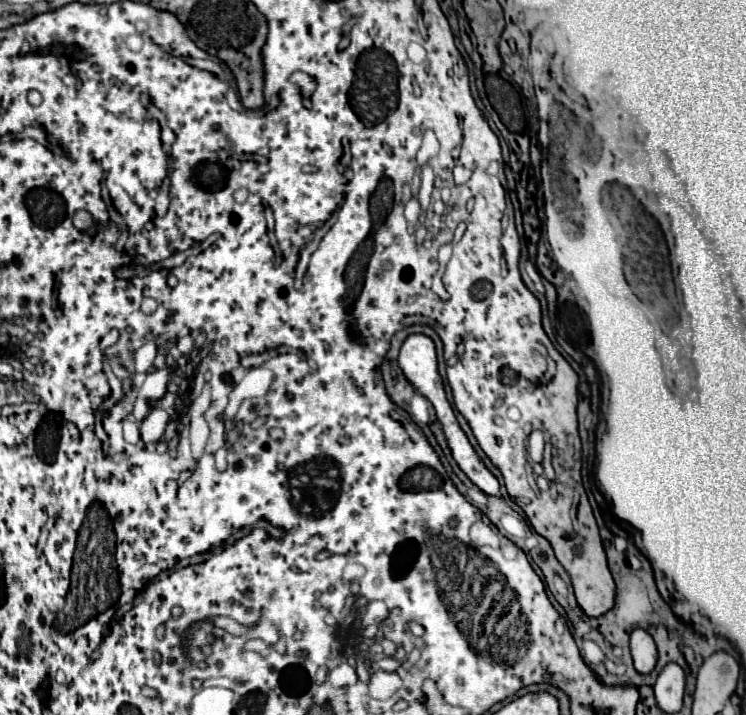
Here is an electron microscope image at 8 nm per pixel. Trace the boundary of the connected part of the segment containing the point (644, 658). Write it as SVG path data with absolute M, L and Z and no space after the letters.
M634 629L630 635L630 655L634 661L634 669L638 673L650 673L656 665L658 651L654 639L644 629Z

